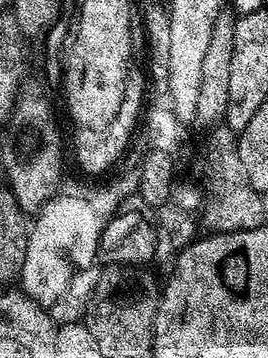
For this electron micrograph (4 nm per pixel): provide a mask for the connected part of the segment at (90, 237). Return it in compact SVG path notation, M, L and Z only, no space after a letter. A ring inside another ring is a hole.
M133 167L88 196L60 193L50 199L31 224L20 276L21 290L42 306L51 307L57 303L74 272L95 264L102 233L107 232L112 216L128 201L126 199L137 194L139 183L139 170Z

